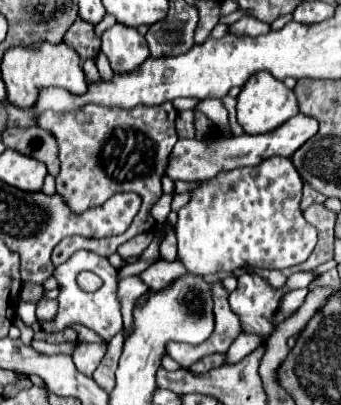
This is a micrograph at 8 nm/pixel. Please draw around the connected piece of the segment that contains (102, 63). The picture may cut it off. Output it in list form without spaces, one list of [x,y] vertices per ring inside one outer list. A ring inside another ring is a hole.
[[[103,52],[97,56],[97,68],[99,68],[99,74],[101,74],[101,78],[105,80],[105,82],[111,82],[113,80],[113,70],[111,70],[111,66],[109,66],[109,60],[103,56]]]

